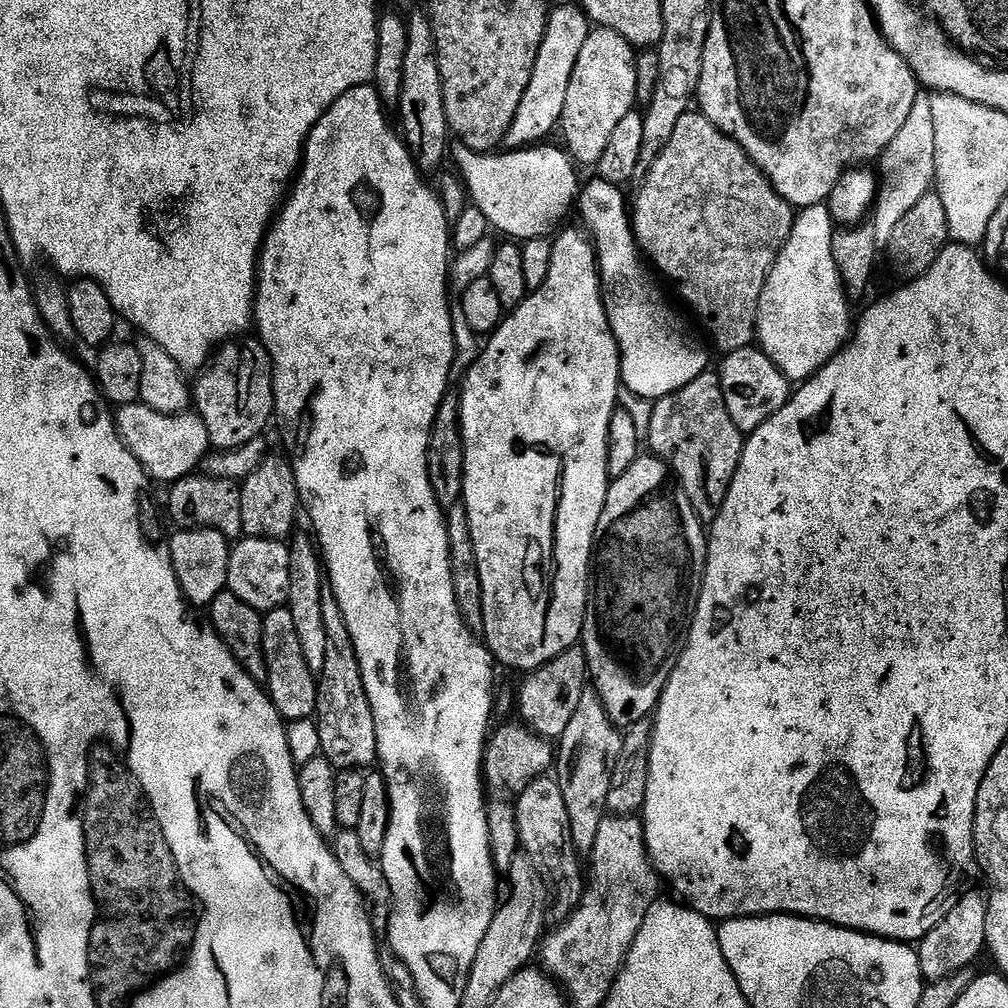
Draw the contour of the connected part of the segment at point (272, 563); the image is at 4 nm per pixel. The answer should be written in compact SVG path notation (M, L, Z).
M244 536L232 544L227 591L233 592L246 606L265 614L283 608L290 594L290 547L282 540Z

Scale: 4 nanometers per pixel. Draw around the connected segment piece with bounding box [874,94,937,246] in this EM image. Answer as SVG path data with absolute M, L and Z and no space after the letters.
M918 94L914 98L914 107L910 109L910 115L902 125L902 130L898 130L894 142L890 142L890 146L886 146L886 150L878 161L878 191L874 205L874 223L876 237L881 246L888 245L890 234L894 234L894 226L898 226L898 222L910 210L914 210L914 206L918 206L918 202L922 202L922 198L927 192L933 191L936 183L932 96Z

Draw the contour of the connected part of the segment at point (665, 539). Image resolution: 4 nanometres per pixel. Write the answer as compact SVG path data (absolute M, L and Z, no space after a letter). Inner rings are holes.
M642 454L622 474L622 478L611 481L606 494L606 506L602 506L602 518L598 518L598 526L594 530L594 542L592 543L592 566L588 577L588 605L584 611L584 631L582 633L582 647L588 663L588 675L591 687L602 698L602 706L606 706L606 714L621 730L627 730L639 720L649 719L656 711L656 704L660 695L664 692L666 682L674 670L674 666L680 661L680 655L684 653L684 647L688 641L688 631L692 629L692 619L696 613L696 607L700 601L700 591L704 585L704 567L708 561L708 538L706 528L696 516L694 506L686 498L680 485L676 483L672 471L661 462L657 456Z

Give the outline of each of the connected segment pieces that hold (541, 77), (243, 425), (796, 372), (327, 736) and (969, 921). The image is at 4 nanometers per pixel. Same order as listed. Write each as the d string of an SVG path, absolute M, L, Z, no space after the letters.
M572 4L553 7L549 11L548 26L544 29L538 58L534 62L534 74L530 74L530 86L526 86L526 94L522 94L522 106L518 106L518 114L514 114L514 122L504 139L505 149L536 144L560 127L562 106L566 106L566 90L570 90L570 74L574 74L574 62L578 62L578 53L590 31L588 15L583 8Z
M248 338L224 341L194 380L195 411L206 426L209 445L221 452L264 436L264 427L274 420L276 391L272 388L272 359L259 339L244 339Z
M827 203L803 209L797 215L790 238L784 243L784 249L778 254L766 278L766 286L758 302L756 340L763 352L772 359L774 366L778 366L778 370L790 382L806 381L820 371L848 343L854 328L854 316L852 320L852 312L848 309L850 301L844 292L838 266L834 266L833 231L834 221L828 213Z
M328 586L322 589L322 623L326 625L326 662L318 674L314 715L320 739L320 755L326 757L337 770L368 770L378 760L374 714L370 710L370 698L362 682L352 635L346 626L346 618L342 618L342 606L338 606L336 595Z
M965 891L960 901L919 941L918 955L920 957L920 974L925 981L941 980L950 974L958 974L958 970L971 968L977 962L980 952L986 948L986 914L988 902L985 893Z

